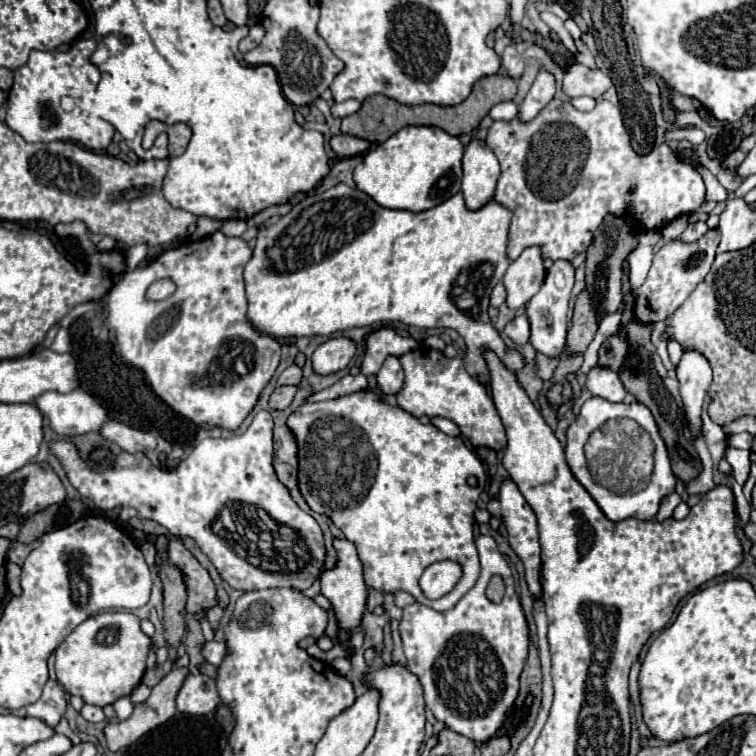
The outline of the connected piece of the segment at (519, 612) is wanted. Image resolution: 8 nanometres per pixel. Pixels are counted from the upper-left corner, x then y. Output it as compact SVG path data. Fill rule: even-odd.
M478 536L476 548L480 554L480 564L482 564L482 572L476 586L454 608L446 612L436 612L416 602L406 606L400 620L400 638L402 638L404 654L408 660L408 668L420 678L426 706L434 714L434 718L442 722L448 730L458 732L474 740L476 744L484 744L498 732L498 728L502 728L506 720L506 712L510 712L510 708L516 702L516 696L520 690L520 674L524 670L526 656L528 656L530 630L528 630L524 610L514 590L510 566L504 560L504 556L498 552L494 538ZM494 574L500 574L506 584L506 594L500 604L494 604L486 598L486 586Z

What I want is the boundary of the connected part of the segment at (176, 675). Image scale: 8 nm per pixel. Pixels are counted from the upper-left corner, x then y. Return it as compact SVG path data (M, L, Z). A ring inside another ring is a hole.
M172 668L154 688L152 688L152 694L148 696L148 700L144 700L142 704L136 704L134 706L134 712L130 714L130 718L126 720L118 720L118 722L108 722L104 726L104 736L106 736L106 746L110 752L118 752L130 744L134 744L138 738L142 738L146 732L154 730L156 726L164 724L166 720L170 720L176 712L176 694L186 678L188 670L186 668Z

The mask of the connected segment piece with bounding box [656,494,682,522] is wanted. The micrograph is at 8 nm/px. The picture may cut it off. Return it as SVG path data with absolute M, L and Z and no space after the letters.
M668 494L668 496L664 496L662 502L660 502L660 510L658 510L658 514L656 514L656 520L662 522L662 520L670 518L672 512L674 512L674 508L676 508L680 502L682 502L680 494Z

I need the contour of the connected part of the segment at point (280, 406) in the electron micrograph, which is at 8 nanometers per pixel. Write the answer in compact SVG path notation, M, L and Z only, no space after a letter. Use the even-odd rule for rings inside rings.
M280 386L280 388L274 388L270 400L270 408L272 410L286 410L290 406L290 402L294 400L294 394L296 394L296 386Z

